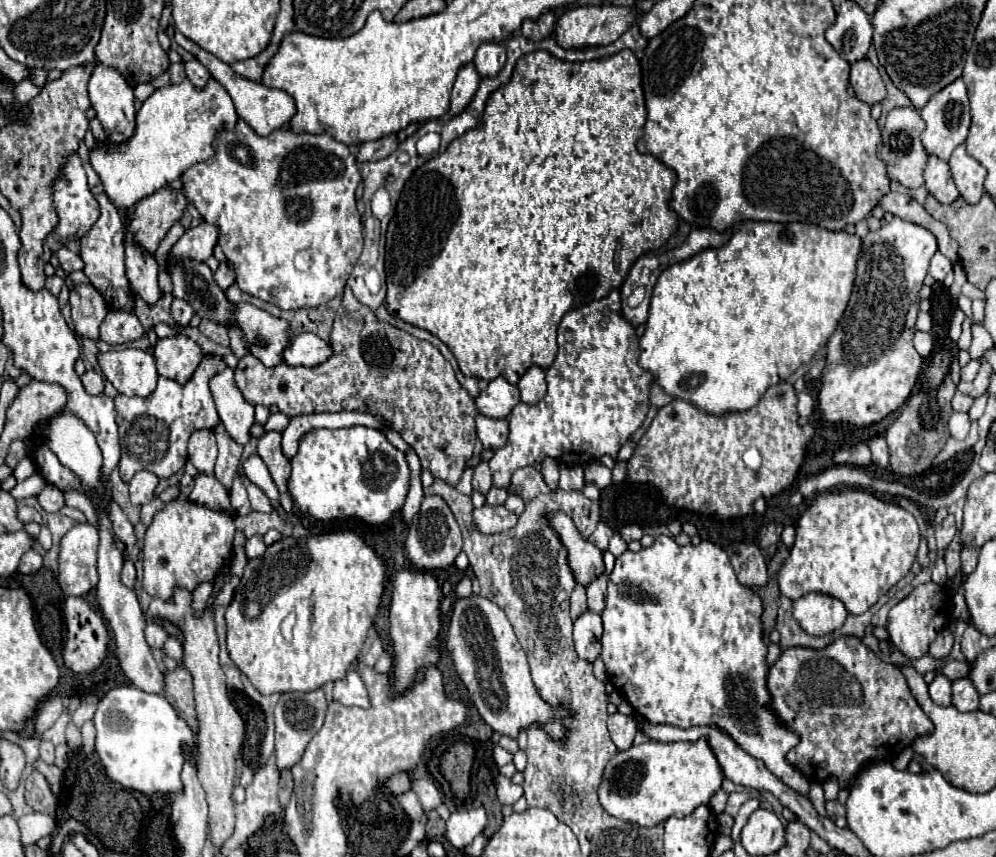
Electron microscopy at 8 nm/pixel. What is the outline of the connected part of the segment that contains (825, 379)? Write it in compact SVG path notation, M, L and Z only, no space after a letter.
M893 217L879 231L871 231L861 249L861 257L857 263L857 279L855 289L849 299L849 305L827 343L825 369L821 373L821 387L817 393L817 407L821 413L821 421L841 427L863 429L867 425L879 423L889 413L899 409L911 389L919 379L919 371L923 365L921 355L913 347L915 321L919 313L919 291L923 287L923 279L929 269L929 261L937 251L937 241L933 233L915 223L907 223L903 219Z

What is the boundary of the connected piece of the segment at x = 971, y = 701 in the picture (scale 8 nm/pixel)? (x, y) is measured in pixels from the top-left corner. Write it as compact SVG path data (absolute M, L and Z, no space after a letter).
M967 677L957 679L951 685L953 685L953 705L959 711L977 711L979 709L979 693Z

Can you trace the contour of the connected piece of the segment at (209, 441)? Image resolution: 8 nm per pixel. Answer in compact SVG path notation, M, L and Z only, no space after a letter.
M195 431L189 439L189 461L207 475L213 475L213 465L217 459L217 445L213 431Z

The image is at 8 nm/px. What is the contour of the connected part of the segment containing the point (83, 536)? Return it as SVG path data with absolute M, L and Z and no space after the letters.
M77 523L61 539L57 583L65 595L85 595L97 587L99 533L91 523Z

